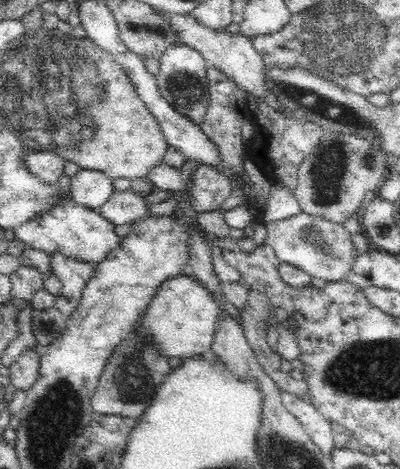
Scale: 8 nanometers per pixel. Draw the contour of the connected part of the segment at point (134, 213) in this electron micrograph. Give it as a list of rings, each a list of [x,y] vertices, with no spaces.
[[[130,189],[124,192],[115,191],[110,200],[100,208],[100,214],[108,222],[122,226],[132,225],[137,219],[148,218],[151,212],[145,198]]]

